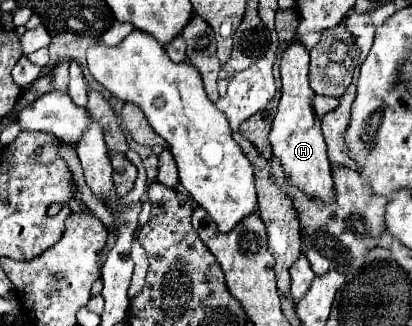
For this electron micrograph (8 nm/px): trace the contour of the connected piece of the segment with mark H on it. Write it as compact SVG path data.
M297 41L283 53L281 59L281 101L277 107L277 115L271 125L269 141L273 147L273 155L283 163L291 181L295 181L307 195L331 201L333 199L333 179L329 169L329 159L325 151L325 139L319 127L319 117L311 105L313 91L307 81L309 71L309 53Z

